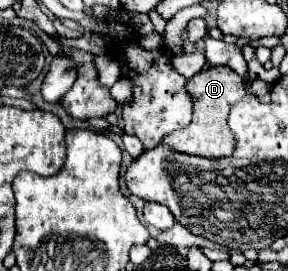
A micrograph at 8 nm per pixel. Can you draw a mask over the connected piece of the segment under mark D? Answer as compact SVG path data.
M209 67L199 71L187 81L187 91L193 101L193 121L175 133L169 133L163 137L163 143L169 145L177 153L187 153L187 155L199 155L207 159L219 159L235 149L235 139L229 133L227 127L227 115L229 115L229 105L237 103L245 95L245 85L243 79L229 67Z

